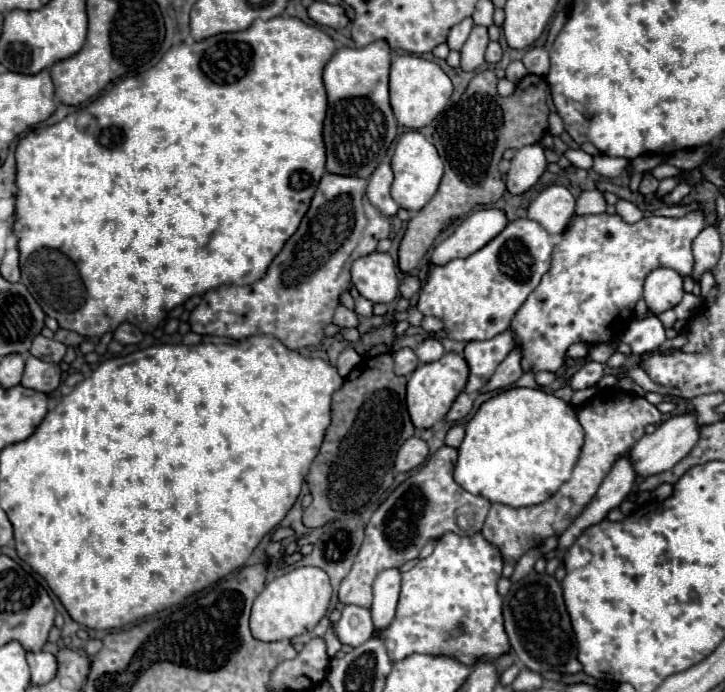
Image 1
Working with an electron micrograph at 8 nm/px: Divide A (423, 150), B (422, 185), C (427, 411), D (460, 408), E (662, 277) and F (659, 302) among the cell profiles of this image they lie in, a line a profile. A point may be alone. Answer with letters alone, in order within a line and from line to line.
A B
C
D
E F

